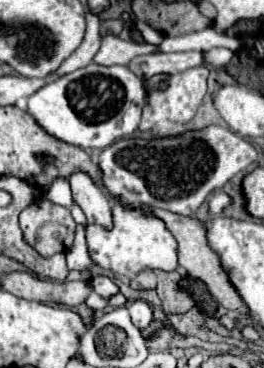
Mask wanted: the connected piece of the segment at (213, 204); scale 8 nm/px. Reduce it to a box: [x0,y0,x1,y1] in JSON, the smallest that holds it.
[208,191,232,215]

